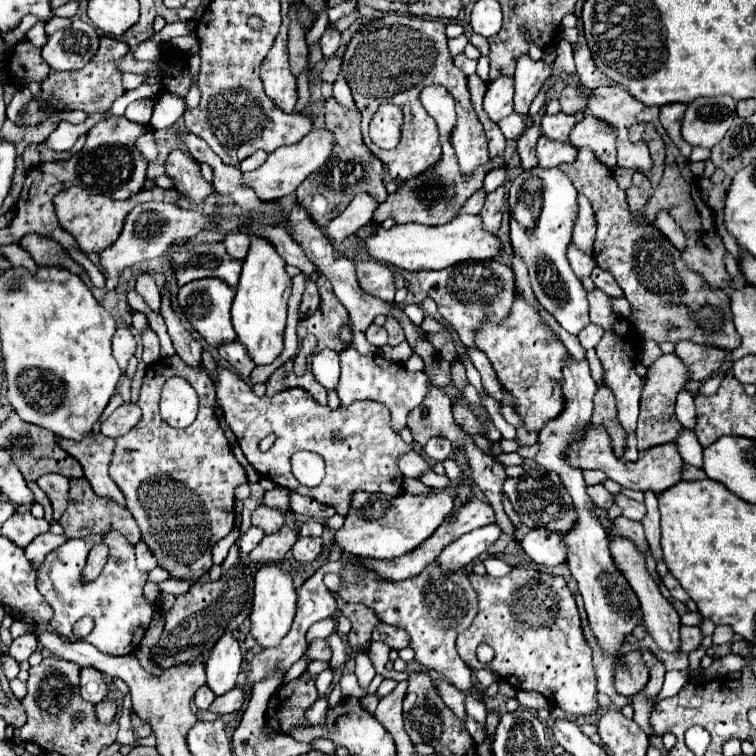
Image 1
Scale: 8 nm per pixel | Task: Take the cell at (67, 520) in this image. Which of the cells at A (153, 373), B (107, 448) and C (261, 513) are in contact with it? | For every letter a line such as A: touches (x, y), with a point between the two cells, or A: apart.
A: touches (135, 521)
B: touches (102, 496)
C: apart

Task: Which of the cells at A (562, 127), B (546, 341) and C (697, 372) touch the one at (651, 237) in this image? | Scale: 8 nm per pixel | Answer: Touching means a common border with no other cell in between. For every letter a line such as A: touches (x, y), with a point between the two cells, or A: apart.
A: apart
B: apart
C: touches (702, 344)

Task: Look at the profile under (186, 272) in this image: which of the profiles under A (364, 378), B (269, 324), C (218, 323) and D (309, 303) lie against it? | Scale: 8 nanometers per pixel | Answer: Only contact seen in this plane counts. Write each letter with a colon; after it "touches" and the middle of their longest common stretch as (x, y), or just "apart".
A: apart
B: touches (239, 273)
C: touches (209, 277)
D: apart

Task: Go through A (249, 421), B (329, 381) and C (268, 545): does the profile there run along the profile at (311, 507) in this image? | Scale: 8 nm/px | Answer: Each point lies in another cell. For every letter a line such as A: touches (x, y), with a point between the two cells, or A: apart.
A: touches (314, 499)
B: apart
C: apart

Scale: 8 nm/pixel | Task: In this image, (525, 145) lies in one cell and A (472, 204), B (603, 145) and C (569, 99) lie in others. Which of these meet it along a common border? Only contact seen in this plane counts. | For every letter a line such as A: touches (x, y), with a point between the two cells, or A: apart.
A: apart
B: apart
C: apart

